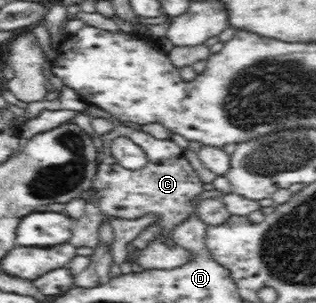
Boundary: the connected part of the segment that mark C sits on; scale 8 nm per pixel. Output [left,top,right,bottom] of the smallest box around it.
[67,105,203,247]

